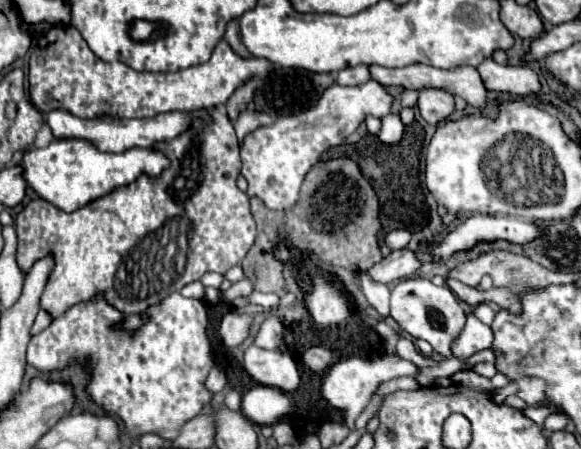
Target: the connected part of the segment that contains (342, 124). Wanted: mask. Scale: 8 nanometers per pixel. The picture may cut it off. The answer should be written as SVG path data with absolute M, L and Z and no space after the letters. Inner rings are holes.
M369 80L359 86L329 86L313 108L307 108L295 116L275 116L273 124L249 132L241 146L243 168L241 174L249 182L249 196L257 196L271 210L287 210L299 198L299 188L309 172L321 158L321 154L333 146L345 142L367 114L383 118L391 112L391 96L387 90Z

